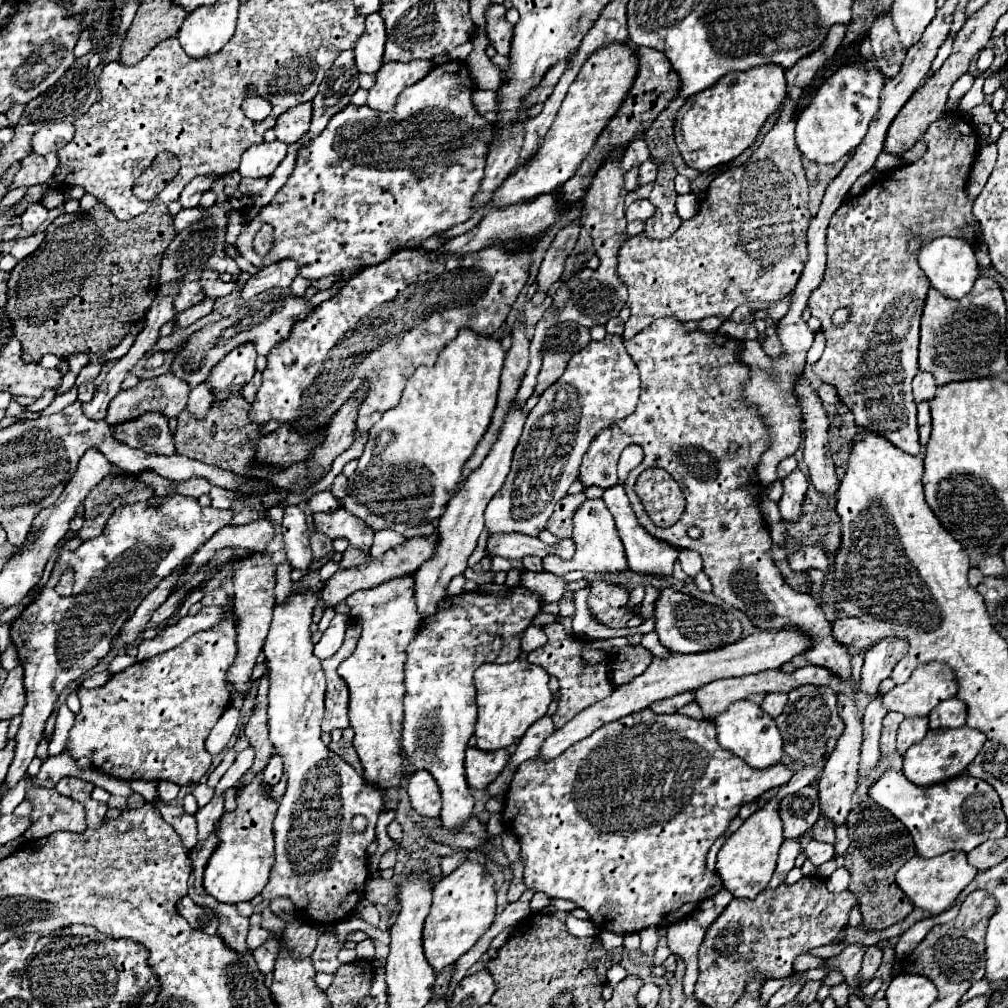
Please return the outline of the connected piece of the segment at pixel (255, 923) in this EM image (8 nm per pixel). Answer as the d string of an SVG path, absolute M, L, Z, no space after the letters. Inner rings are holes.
M253 914L249 920L251 920L251 928L249 928L249 936L247 936L247 946L249 946L249 950L255 950L271 938L271 932L261 926L261 914Z

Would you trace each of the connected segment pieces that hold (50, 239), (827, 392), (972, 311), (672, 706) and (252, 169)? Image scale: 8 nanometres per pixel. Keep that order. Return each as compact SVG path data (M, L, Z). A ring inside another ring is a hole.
M99 202L91 212L61 214L45 228L45 242L29 256L17 262L7 284L5 314L13 324L13 334L21 342L25 362L39 362L43 354L55 354L69 360L73 354L107 352L115 348L133 324L141 322L157 296L157 278L163 252L177 236L173 216L165 214L161 224L149 228L149 212L123 222Z
M821 384L819 388L819 398L823 402L829 402L829 404L837 404L839 398L837 398L837 390L831 386L831 384Z
M977 278L973 290L961 300L949 300L941 296L935 288L929 290L927 302L921 316L921 346L919 346L919 366L935 376L937 386L945 386L957 380L991 378L1007 368L1007 348L1005 348L1005 300L999 284L993 278Z
M685 692L685 694L677 694L673 698L665 698L665 700L659 700L659 702L653 702L649 708L655 712L655 714L673 714L677 712L681 706L693 702L695 698L695 692Z
M261 142L249 146L245 154L241 156L241 176L249 178L261 178L261 176L271 176L279 162L287 154L287 144L285 142Z

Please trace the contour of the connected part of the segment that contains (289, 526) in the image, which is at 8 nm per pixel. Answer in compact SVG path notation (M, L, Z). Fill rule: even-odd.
M291 506L285 510L281 532L285 542L285 554L291 566L301 572L309 572L311 550L309 550L309 538L307 538L305 512L299 506Z

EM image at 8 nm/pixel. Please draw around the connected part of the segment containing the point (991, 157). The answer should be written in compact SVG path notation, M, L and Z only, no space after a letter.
M995 144L981 146L977 160L975 160L975 166L973 166L973 172L971 172L971 178L967 182L967 194L969 196L977 196L983 190L993 166L995 166L995 160L997 160Z

